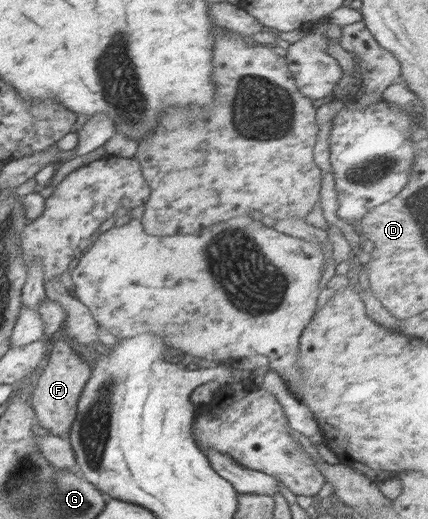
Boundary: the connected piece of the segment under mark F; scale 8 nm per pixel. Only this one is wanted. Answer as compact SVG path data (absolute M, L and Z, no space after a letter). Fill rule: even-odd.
M67 337L54 343L50 347L50 353L46 358L42 373L36 380L37 384L30 394L30 403L37 424L46 430L50 430L50 434L58 436L70 431L77 415L77 404L90 375L90 366L80 359L80 355L72 349Z

